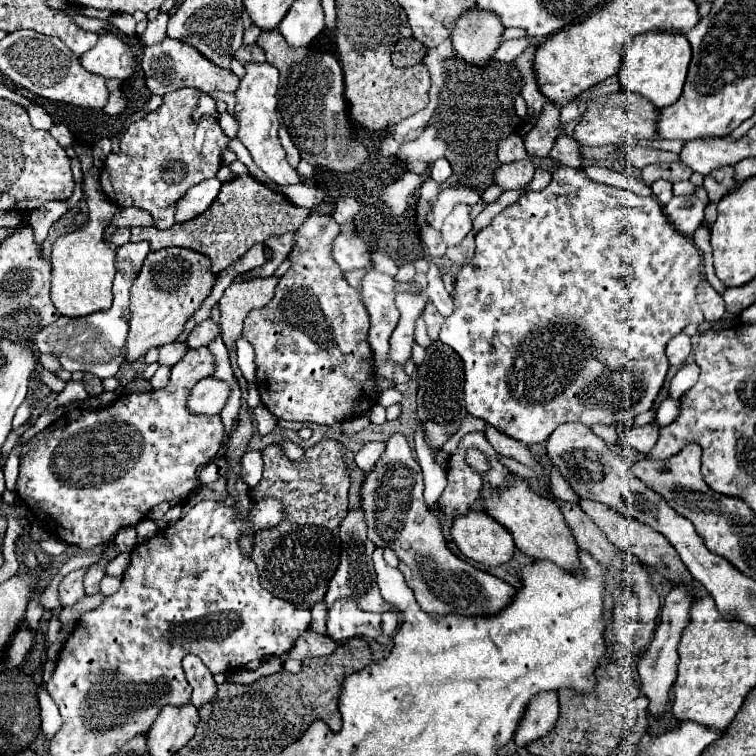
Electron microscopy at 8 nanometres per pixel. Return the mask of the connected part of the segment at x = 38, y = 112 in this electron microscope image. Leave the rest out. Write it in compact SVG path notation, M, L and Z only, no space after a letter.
M31 107L31 109L27 109L27 113L29 113L29 117L31 117L31 125L35 127L35 129L45 129L45 131L49 131L51 127L53 127L53 119L49 117L49 113L43 109L43 107Z

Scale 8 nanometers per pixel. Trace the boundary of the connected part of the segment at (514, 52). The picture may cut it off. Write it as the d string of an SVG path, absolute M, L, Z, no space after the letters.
M513 39L513 41L503 41L497 51L495 51L495 59L501 63L511 63L517 55L521 55L525 49L529 47L529 39Z

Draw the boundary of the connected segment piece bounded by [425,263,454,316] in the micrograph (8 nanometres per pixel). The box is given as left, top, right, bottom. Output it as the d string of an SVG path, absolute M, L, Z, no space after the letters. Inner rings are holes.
M435 263L429 265L427 281L427 289L425 289L425 292L429 296L429 299L431 299L437 307L441 307L444 316L451 315L454 305L451 303L450 294L445 290L443 281L441 281L441 267L439 267L439 265L435 265Z

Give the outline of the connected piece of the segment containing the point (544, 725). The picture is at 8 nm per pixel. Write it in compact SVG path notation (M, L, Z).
M549 691L533 697L533 701L529 703L529 709L525 711L521 727L517 729L517 735L515 735L517 747L527 747L531 739L549 734L554 729L558 717L557 691Z

